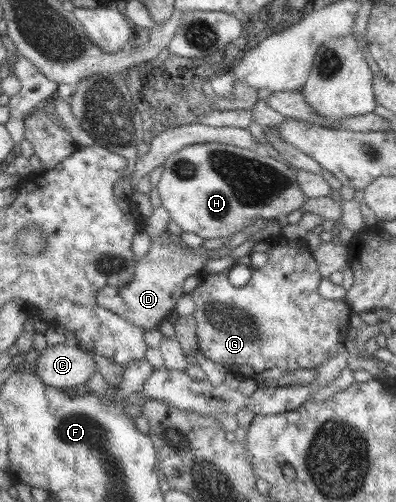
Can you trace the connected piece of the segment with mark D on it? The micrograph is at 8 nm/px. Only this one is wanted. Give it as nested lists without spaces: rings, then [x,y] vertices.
[[[166,232],[161,233],[151,238],[145,255],[135,261],[131,281],[121,287],[102,286],[95,292],[95,302],[144,331],[157,329],[159,322],[166,319],[177,298],[183,294],[183,280],[202,270],[209,258],[215,258],[213,250],[187,248],[184,243],[171,240]]]

